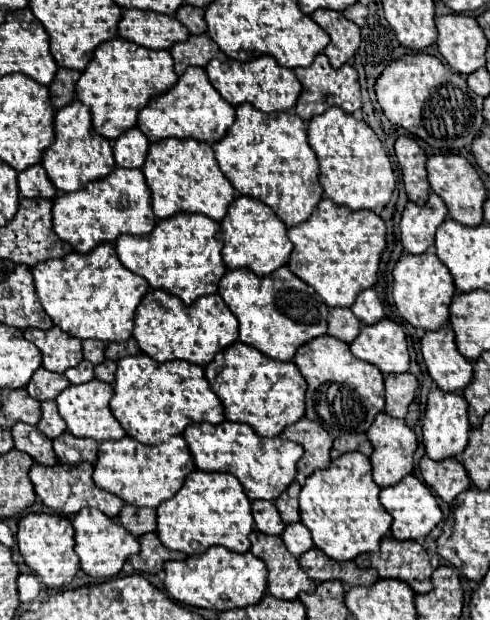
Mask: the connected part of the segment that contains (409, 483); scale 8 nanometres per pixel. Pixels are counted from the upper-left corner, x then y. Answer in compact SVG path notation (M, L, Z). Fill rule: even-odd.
M406 475L400 483L392 485L392 487L384 487L382 493L380 493L380 501L382 505L388 509L388 513L394 517L394 523L392 523L392 535L396 539L420 539L420 537L426 537L442 519L442 509L434 497L434 493L430 491L430 487L416 479L414 475Z

